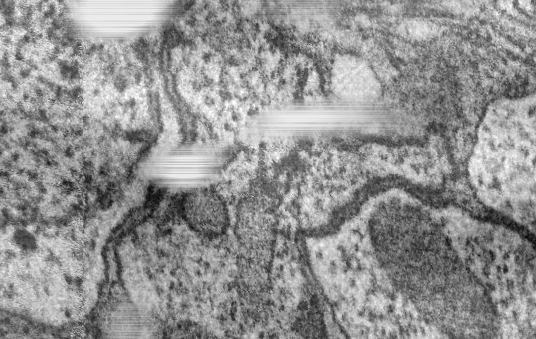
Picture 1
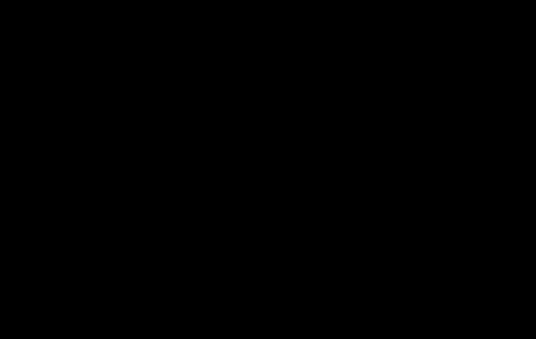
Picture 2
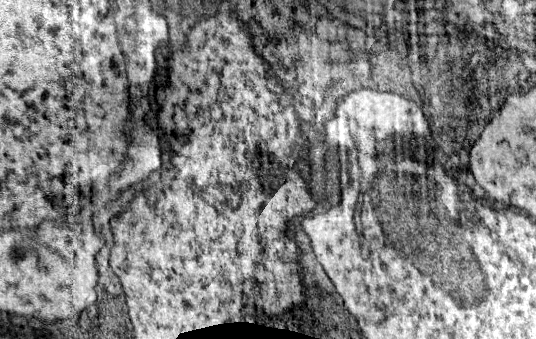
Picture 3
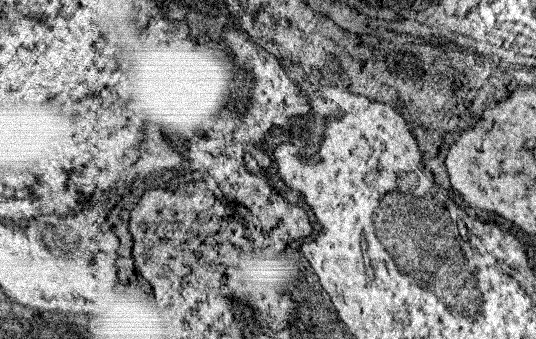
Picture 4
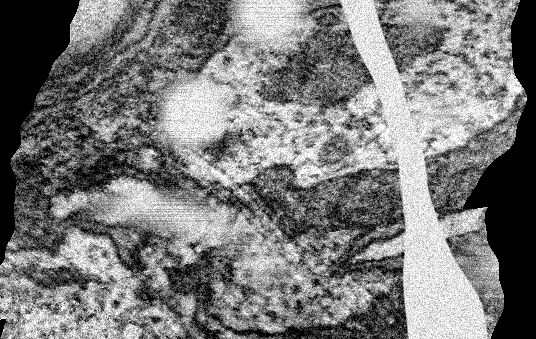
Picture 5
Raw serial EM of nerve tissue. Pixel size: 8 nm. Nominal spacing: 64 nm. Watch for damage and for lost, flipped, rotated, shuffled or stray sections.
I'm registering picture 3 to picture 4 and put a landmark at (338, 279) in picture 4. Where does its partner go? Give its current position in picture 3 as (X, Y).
(333, 253)

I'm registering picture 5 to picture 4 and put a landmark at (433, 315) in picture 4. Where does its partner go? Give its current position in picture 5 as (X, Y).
(443, 71)

